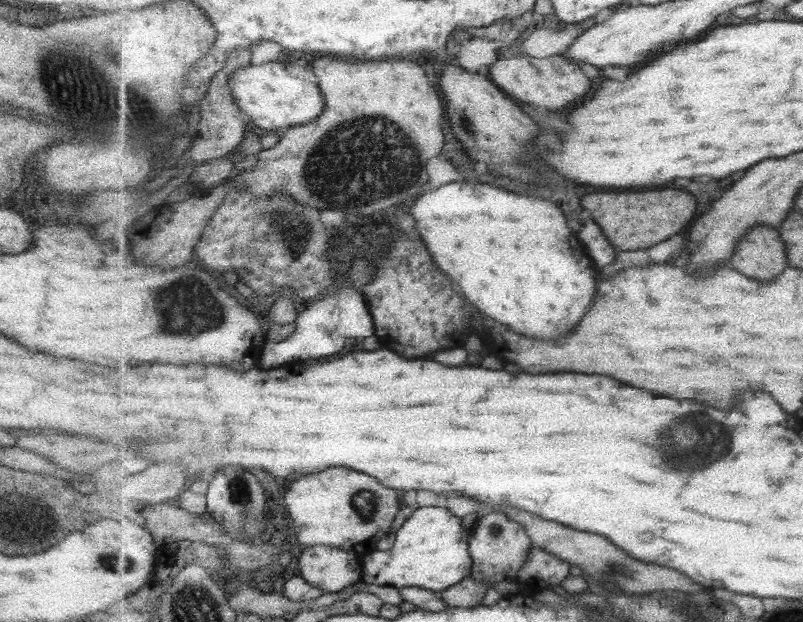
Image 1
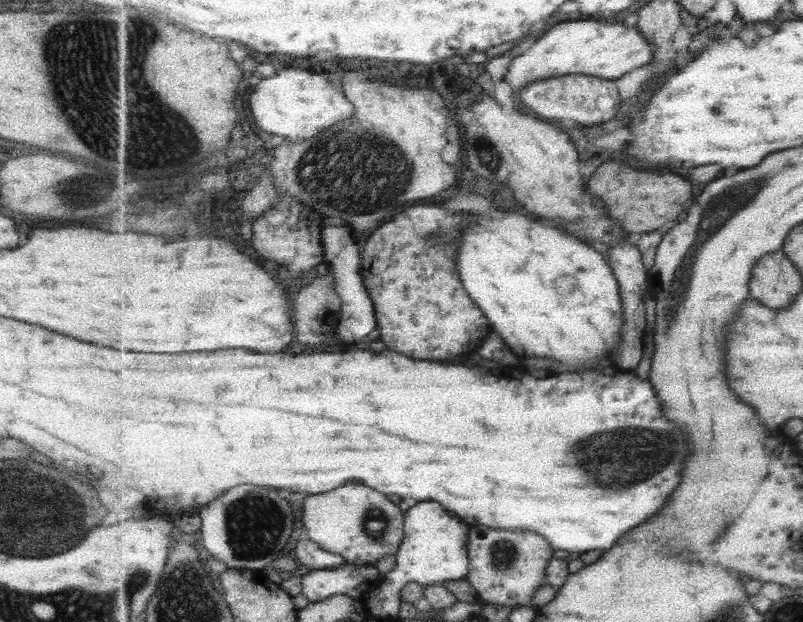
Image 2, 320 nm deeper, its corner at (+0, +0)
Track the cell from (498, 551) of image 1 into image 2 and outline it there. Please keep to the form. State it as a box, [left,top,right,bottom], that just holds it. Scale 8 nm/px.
[467,526,553,605]

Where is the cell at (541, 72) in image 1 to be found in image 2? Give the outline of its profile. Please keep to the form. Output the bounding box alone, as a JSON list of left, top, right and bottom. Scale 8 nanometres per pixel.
[519,74,621,126]

